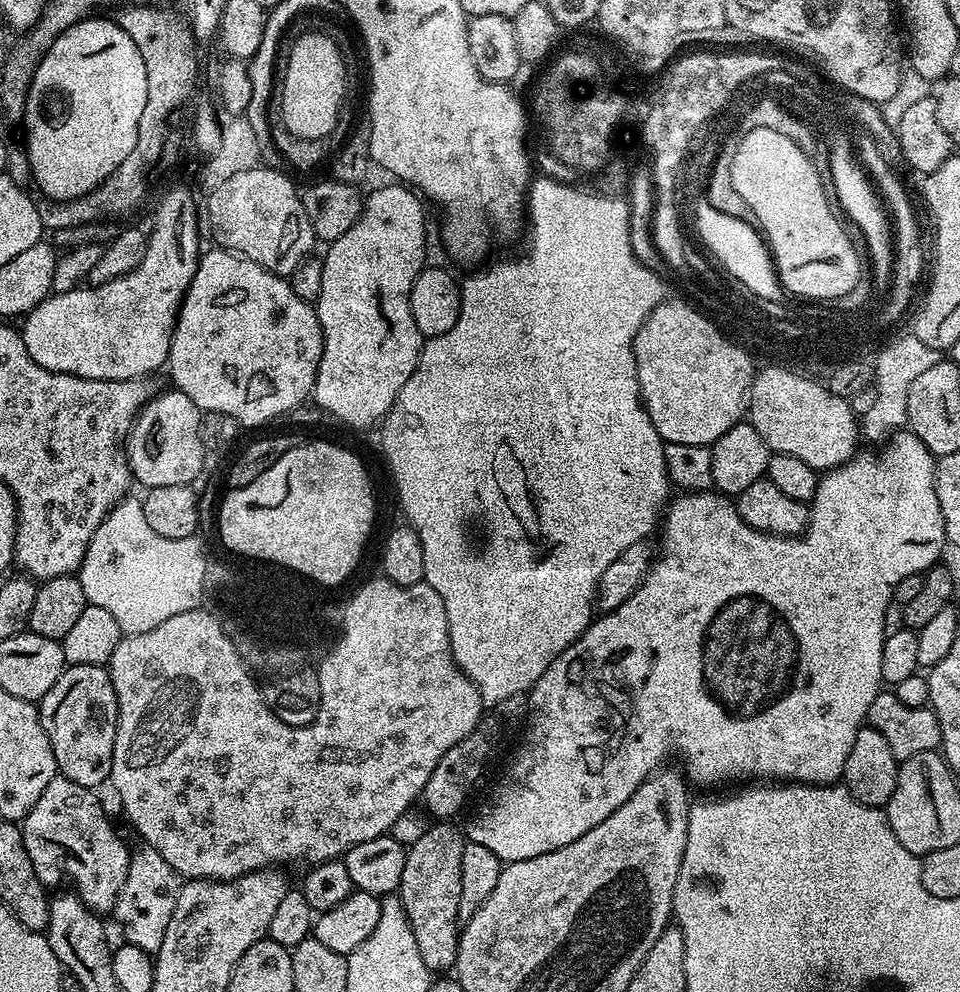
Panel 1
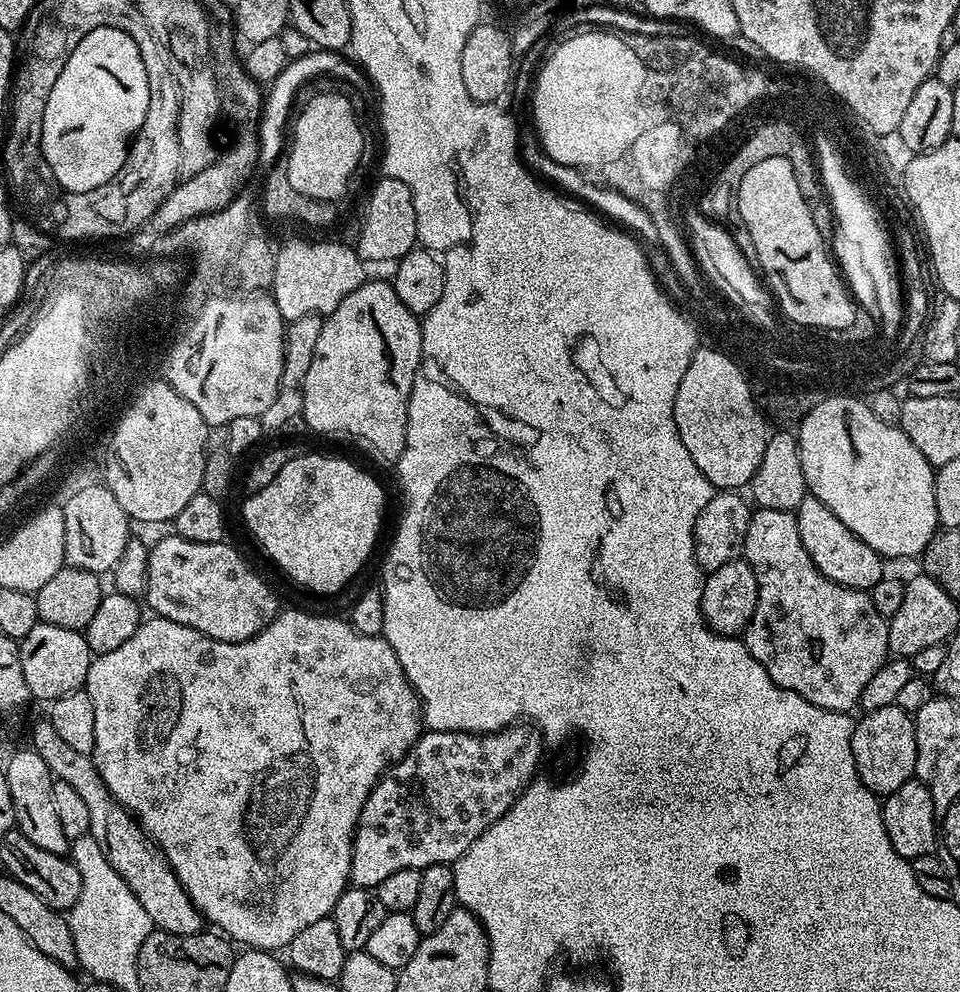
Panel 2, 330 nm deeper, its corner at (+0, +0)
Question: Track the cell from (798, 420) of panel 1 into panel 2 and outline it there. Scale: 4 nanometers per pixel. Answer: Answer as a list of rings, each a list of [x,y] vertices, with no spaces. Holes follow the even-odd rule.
[[[853,397],[849,400],[828,400],[828,404],[820,404],[820,408],[816,408],[816,412],[812,412],[812,416],[803,416],[798,424],[798,429],[795,433],[796,441],[798,442],[798,450],[800,451],[800,462],[802,464],[802,474],[804,475],[804,486],[805,489],[813,496],[814,498],[818,498],[818,502],[822,502],[822,506],[830,506],[830,510],[834,510],[834,515],[838,517],[839,520],[845,524],[851,532],[854,533],[858,538],[862,538],[862,542],[866,542],[866,546],[870,546],[875,550],[882,558],[889,558],[888,556],[916,556],[919,557],[921,553],[923,553],[924,547],[932,541],[933,536],[936,535],[938,531],[938,521],[936,519],[936,507],[934,506],[934,478],[936,477],[934,471],[934,465],[931,464],[922,454],[922,450],[918,450],[918,446],[914,446],[914,442],[910,442],[910,438],[906,438],[906,434],[903,430],[900,429],[895,424],[887,424],[886,422],[882,422],[882,419],[876,417],[874,413],[872,413],[869,405],[865,403],[863,399]]]

